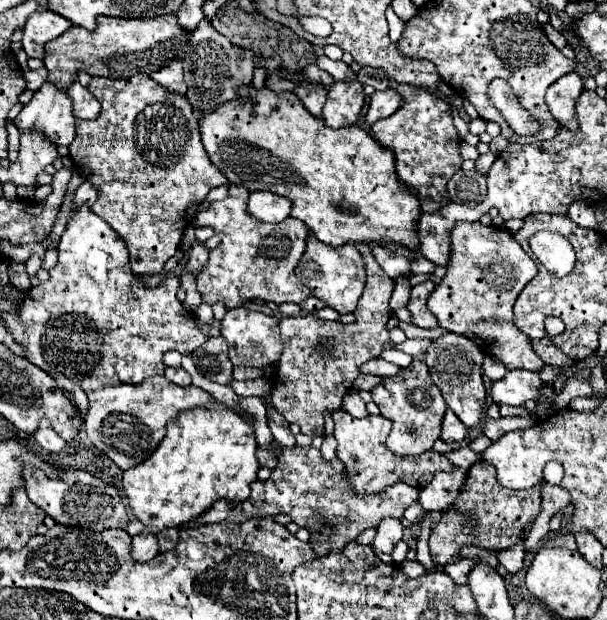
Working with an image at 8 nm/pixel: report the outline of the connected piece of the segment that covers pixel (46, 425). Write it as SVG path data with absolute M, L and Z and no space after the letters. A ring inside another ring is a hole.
M41 420L39 430L33 436L35 436L37 444L49 452L59 452L65 446L65 440L51 428L51 422L47 422L47 420Z

